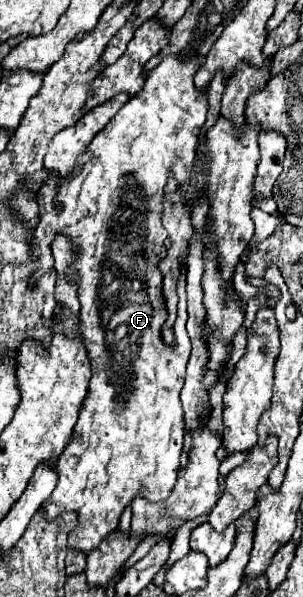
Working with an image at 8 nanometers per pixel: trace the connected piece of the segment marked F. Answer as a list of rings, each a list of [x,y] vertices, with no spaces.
[[[165,57],[147,77],[145,81],[145,87],[141,89],[141,93],[137,93],[137,97],[129,99],[125,107],[119,109],[117,117],[113,117],[113,121],[89,143],[87,147],[87,153],[89,153],[89,159],[87,163],[81,167],[79,175],[75,175],[73,179],[65,181],[65,185],[61,187],[61,197],[59,201],[63,203],[63,211],[61,213],[47,213],[39,219],[39,227],[37,227],[37,239],[41,237],[41,231],[55,231],[55,233],[65,233],[69,237],[73,237],[73,241],[77,243],[79,247],[79,259],[77,259],[77,265],[73,265],[73,271],[77,269],[79,273],[79,281],[81,281],[81,289],[79,289],[79,301],[81,301],[81,327],[75,325],[75,319],[71,315],[65,313],[63,317],[63,323],[61,323],[61,331],[63,333],[69,333],[69,337],[75,337],[77,331],[85,337],[85,347],[89,349],[89,359],[93,359],[93,377],[89,381],[89,393],[83,401],[83,409],[79,413],[79,419],[77,419],[77,425],[75,425],[75,431],[73,433],[81,433],[81,437],[71,437],[65,451],[61,453],[59,457],[59,463],[57,463],[57,471],[59,471],[59,483],[57,483],[57,489],[53,491],[53,497],[49,501],[45,501],[43,505],[43,515],[47,521],[53,521],[55,517],[59,517],[61,513],[65,511],[75,511],[77,513],[77,519],[79,519],[79,525],[71,531],[69,535],[69,547],[75,549],[75,551],[81,551],[85,555],[89,555],[91,551],[95,551],[99,547],[99,543],[109,535],[113,533],[117,527],[119,527],[119,517],[123,513],[123,509],[127,505],[133,503],[133,499],[137,497],[145,497],[153,503],[163,503],[167,501],[169,493],[173,491],[173,485],[177,481],[177,469],[179,469],[179,455],[181,455],[181,447],[183,447],[183,409],[181,409],[181,399],[179,399],[179,393],[183,389],[183,379],[185,379],[185,367],[187,367],[187,359],[191,355],[191,341],[189,341],[189,335],[187,335],[187,329],[185,329],[185,323],[187,323],[187,295],[185,295],[185,275],[187,271],[183,269],[181,271],[181,277],[177,281],[177,295],[181,297],[179,299],[179,311],[177,311],[177,321],[175,321],[175,345],[169,345],[163,341],[161,337],[161,331],[163,331],[163,325],[167,321],[167,303],[165,303],[165,297],[163,297],[163,273],[159,269],[159,261],[165,257],[167,253],[167,247],[165,247],[165,239],[167,239],[167,233],[165,233],[165,227],[161,223],[161,215],[163,215],[163,203],[165,203],[165,185],[167,185],[167,179],[175,177],[175,181],[181,183],[181,193],[185,195],[187,189],[189,189],[189,177],[191,177],[191,171],[193,171],[193,165],[195,165],[195,151],[197,151],[197,135],[201,133],[201,127],[205,123],[205,115],[207,115],[207,97],[201,97],[201,93],[197,93],[195,85],[193,85],[193,73],[195,69],[201,65],[201,61],[181,61],[179,57]]]

